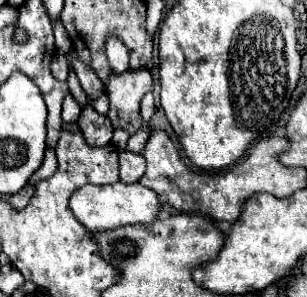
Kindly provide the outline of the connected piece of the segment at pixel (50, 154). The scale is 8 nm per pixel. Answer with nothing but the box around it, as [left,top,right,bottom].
[29,148,58,184]

